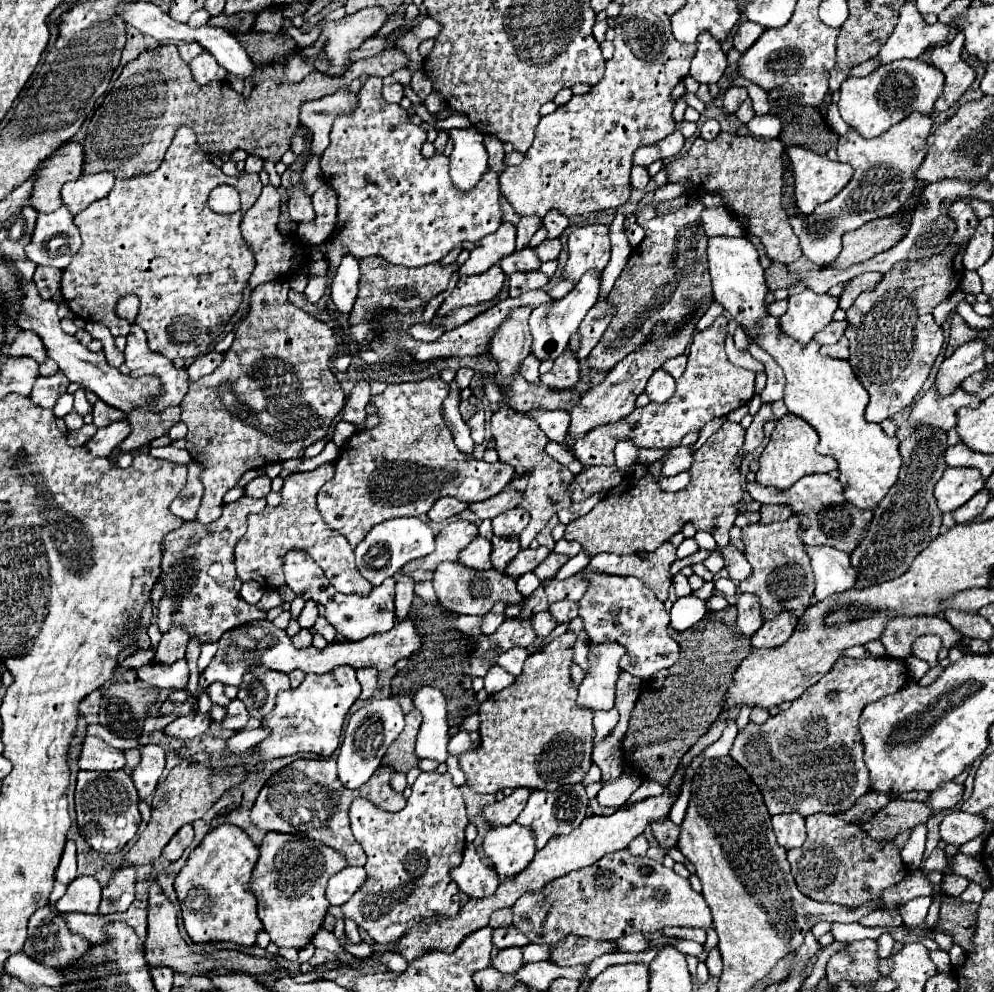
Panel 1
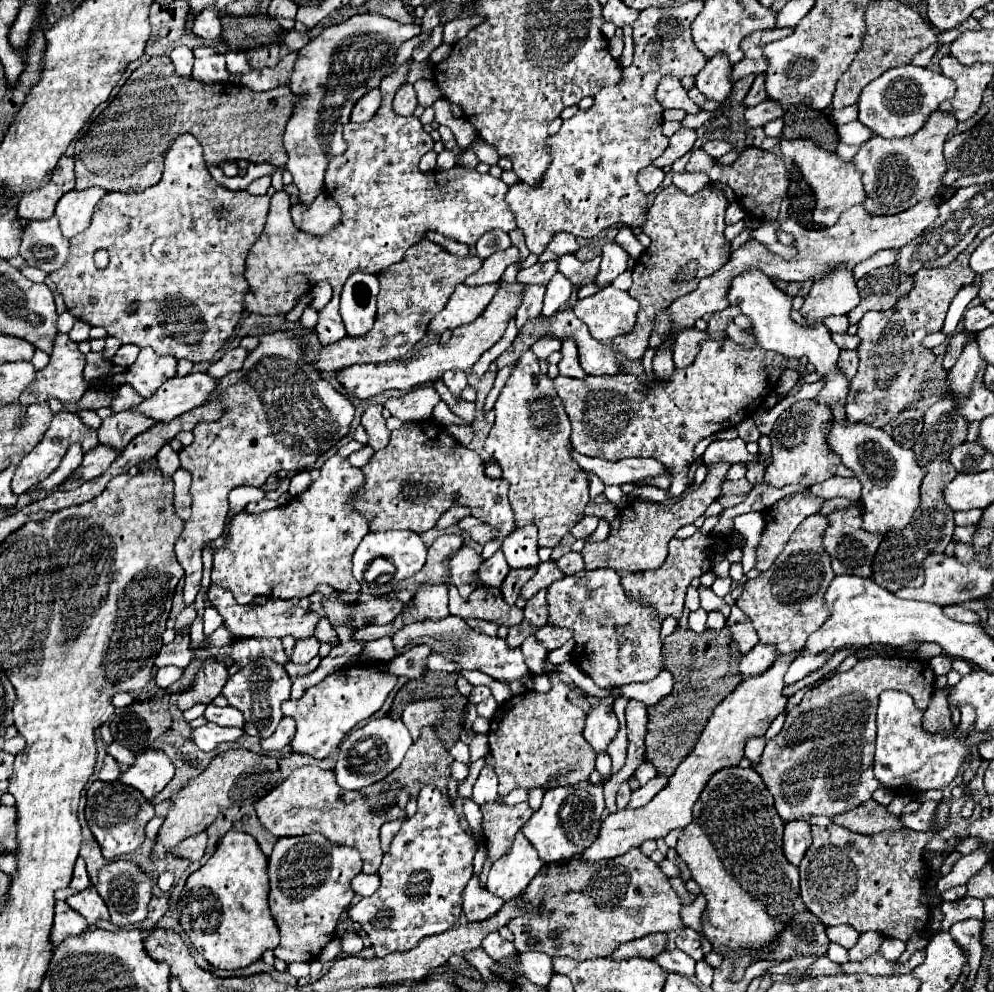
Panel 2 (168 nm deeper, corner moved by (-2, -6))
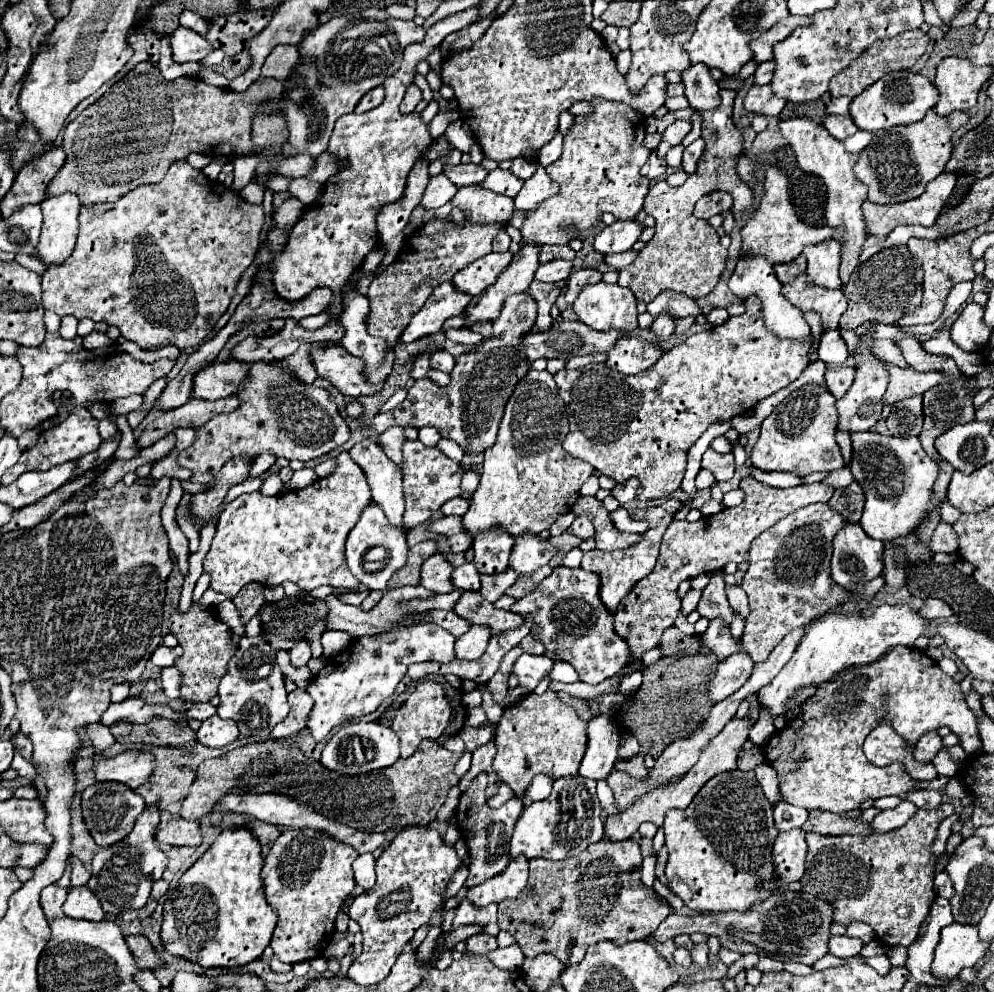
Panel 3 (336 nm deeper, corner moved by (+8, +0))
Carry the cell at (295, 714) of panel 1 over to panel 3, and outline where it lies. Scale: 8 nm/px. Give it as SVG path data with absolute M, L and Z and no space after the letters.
M428 623L400 627L384 633L378 639L372 639L368 635L358 637L356 643L350 643L350 647L330 659L326 667L306 687L308 695L314 701L314 707L306 721L306 731L316 741L322 741L334 727L376 711L376 707L394 693L396 685L406 675L408 665L430 659L442 663L452 661L454 641L456 637L452 637L448 631Z

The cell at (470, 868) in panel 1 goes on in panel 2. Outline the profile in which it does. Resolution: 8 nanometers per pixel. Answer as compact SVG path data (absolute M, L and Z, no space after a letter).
M472 877L464 889L464 915L468 921L486 921L488 917L496 915L500 907L504 905L502 899L490 895L478 881L478 877Z

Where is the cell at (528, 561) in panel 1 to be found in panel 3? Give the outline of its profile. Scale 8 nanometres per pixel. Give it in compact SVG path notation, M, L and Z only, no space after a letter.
M506 569L502 573L496 573L496 575L482 575L480 581L482 581L482 587L480 587L480 593L484 599L488 599L490 603L498 601L506 589L518 579L518 573L514 569Z

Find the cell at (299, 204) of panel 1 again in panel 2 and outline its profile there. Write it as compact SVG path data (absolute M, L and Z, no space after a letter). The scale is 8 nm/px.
M366 13L324 29L298 51L288 87L300 99L286 125L284 147L288 151L286 169L292 173L294 185L300 189L300 203L310 205L316 195L322 193L328 161L346 151L342 129L350 121L354 103L366 95L366 91L380 87L390 65L394 65L398 47L420 33L422 29L416 23L402 25L390 17Z

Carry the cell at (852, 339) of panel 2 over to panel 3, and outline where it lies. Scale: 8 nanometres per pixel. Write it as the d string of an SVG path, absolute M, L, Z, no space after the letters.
M836 329L822 335L818 345L818 359L826 365L842 365L848 357L848 347Z

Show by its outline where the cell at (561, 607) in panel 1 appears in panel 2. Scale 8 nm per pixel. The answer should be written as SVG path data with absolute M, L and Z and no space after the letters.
M546 625L546 627L538 629L534 637L536 637L536 641L540 641L540 643L544 645L544 649L550 653L550 651L562 647L562 645L572 637L572 631L570 631L570 629L562 629L562 627L550 627L550 625Z

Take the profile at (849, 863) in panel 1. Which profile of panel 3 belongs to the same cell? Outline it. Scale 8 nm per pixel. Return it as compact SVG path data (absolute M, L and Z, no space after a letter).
M942 803L936 809L918 809L906 825L886 831L886 833L872 833L868 837L860 835L838 835L838 837L824 837L816 833L806 833L808 853L806 853L806 871L800 879L802 891L820 897L830 903L832 907L832 921L840 925L850 925L852 921L868 923L878 941L884 945L910 945L920 929L920 923L926 919L930 905L936 897L932 881L934 881L934 865L936 857L930 851L930 845L936 837L936 829L942 819L950 817L954 807L950 803Z

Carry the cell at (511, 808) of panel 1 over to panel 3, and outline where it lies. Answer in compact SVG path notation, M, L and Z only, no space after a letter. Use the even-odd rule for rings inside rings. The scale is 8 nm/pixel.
M480 773L472 781L472 785L462 793L460 805L458 805L458 811L456 811L456 823L458 823L458 829L464 835L466 843L468 843L470 859L472 859L470 861L470 867L468 867L470 869L470 875L466 879L466 887L478 885L484 879L494 877L496 873L500 873L504 869L504 865L508 865L508 861L510 861L508 841L512 837L512 827L514 827L514 823L518 819L518 813L522 809L522 801L518 801L518 799L512 799L512 801L504 803L498 809L490 809L484 803L484 799L476 799L476 783L478 783L478 779L488 779L488 777L486 777L486 773ZM472 803L478 803L478 805L472 805Z

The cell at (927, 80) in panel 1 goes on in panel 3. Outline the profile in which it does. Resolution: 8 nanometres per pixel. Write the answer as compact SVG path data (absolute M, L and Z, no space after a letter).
M892 71L878 79L874 85L864 89L852 103L850 103L850 117L858 125L858 129L866 131L878 131L878 129L890 129L896 125L912 125L924 119L924 115L934 109L938 99L936 85L912 71Z

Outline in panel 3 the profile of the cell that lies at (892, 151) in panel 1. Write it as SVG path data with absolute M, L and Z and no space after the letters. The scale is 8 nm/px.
M932 109L920 123L876 131L872 143L860 151L858 163L854 165L854 175L870 187L868 199L872 203L900 203L920 197L926 183L944 171L944 165L952 153L950 137L968 119L970 117L964 111L954 111L948 117L940 117Z

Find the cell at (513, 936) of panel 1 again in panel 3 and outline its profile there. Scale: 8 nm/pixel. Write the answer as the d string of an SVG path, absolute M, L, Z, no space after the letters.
M478 933L478 935L470 937L466 941L466 945L468 945L468 953L474 953L474 955L486 955L498 947L496 937L486 935L486 933Z

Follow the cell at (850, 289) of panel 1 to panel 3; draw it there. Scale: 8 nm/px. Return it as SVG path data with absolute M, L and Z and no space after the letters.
M906 245L890 247L860 263L842 291L848 299L848 309L840 317L842 329L856 329L858 325L868 321L894 325L896 319L900 319L906 311L912 311L916 309L916 305L920 305L922 269Z

